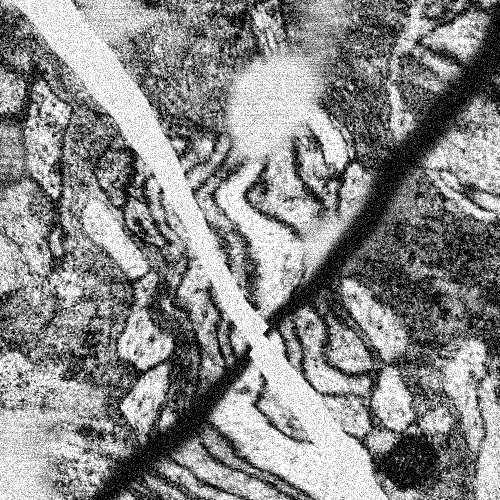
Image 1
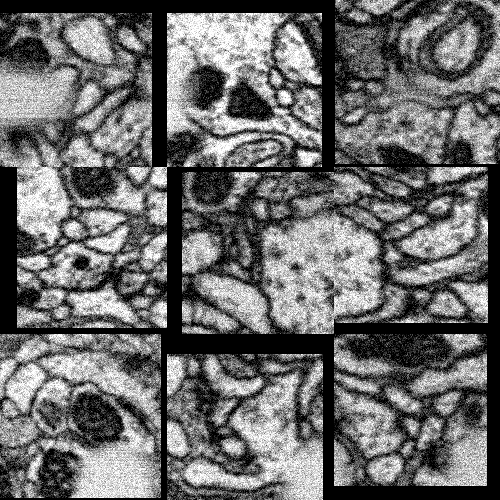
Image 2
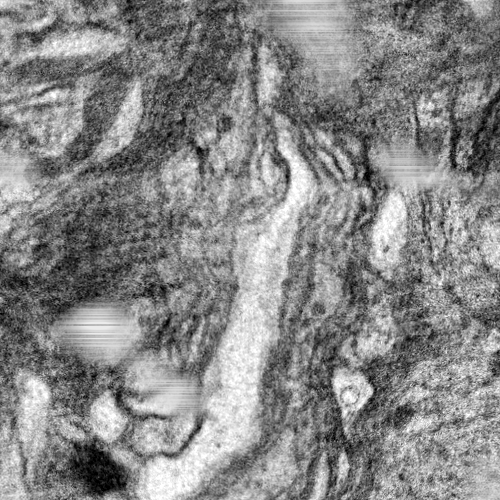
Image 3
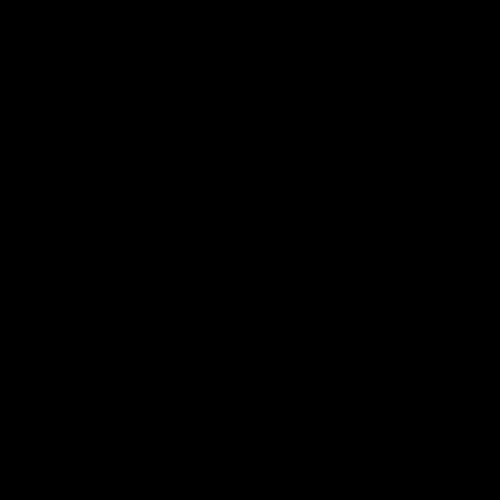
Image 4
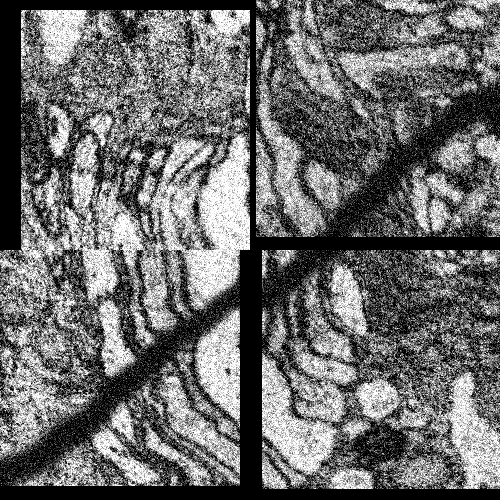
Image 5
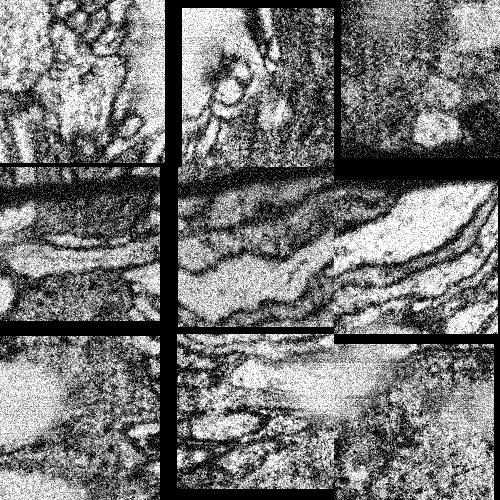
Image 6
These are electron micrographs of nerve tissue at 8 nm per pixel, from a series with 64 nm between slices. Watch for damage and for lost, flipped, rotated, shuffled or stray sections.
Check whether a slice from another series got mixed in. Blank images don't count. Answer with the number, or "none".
2

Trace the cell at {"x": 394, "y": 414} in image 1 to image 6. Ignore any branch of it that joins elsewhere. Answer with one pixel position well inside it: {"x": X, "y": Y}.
{"x": 434, "y": 127}

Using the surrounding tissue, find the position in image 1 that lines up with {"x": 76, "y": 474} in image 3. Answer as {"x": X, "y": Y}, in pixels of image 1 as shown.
{"x": 422, "y": 472}

